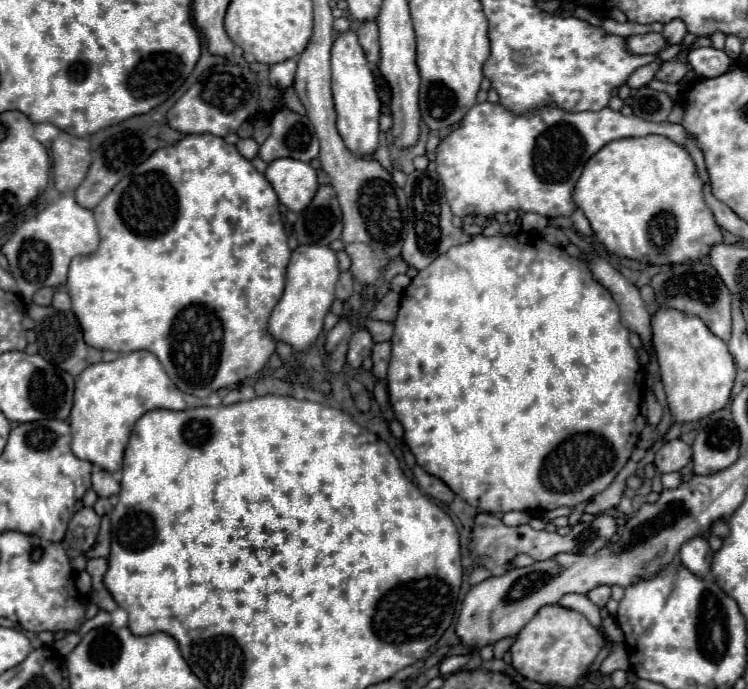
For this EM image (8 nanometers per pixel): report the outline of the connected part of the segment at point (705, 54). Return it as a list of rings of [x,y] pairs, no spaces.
[[[714,47],[692,49],[688,51],[686,61],[698,77],[718,77],[726,73],[728,67],[732,65],[732,59],[724,51],[718,51]]]

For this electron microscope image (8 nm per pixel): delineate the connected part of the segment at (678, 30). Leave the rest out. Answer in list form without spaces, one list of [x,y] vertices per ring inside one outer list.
[[[674,19],[664,25],[662,37],[668,41],[668,45],[680,45],[684,35],[686,35],[686,25],[680,19]]]

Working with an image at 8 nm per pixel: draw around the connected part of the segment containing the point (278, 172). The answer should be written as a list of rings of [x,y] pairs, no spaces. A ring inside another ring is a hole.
[[[276,159],[268,165],[264,175],[272,183],[280,203],[284,203],[290,211],[302,211],[312,201],[318,189],[318,177],[316,177],[314,167],[310,163],[300,163],[298,159]]]

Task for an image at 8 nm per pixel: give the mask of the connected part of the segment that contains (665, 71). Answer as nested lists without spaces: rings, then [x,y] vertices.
[[[666,61],[658,69],[656,79],[666,81],[666,83],[680,83],[686,77],[688,71],[690,71],[690,67],[686,63],[682,63],[682,61]]]

